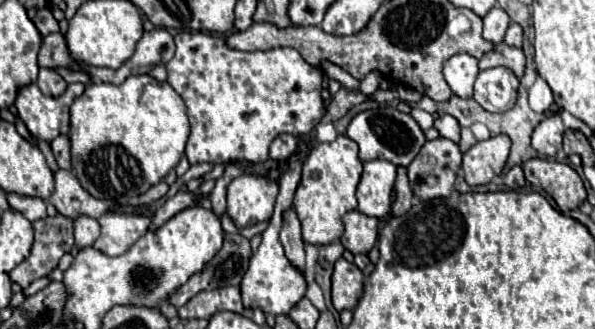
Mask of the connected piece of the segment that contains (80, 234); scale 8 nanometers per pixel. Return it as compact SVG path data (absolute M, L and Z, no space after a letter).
M79 217L77 223L73 223L73 233L75 233L75 247L81 251L87 245L91 245L97 235L99 235L99 223L89 219L89 217Z

